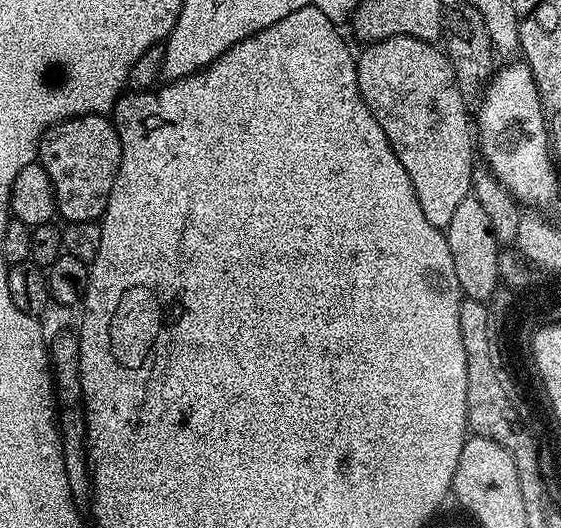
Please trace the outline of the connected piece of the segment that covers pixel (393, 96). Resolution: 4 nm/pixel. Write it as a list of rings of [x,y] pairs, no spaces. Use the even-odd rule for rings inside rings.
[[[411,36],[375,40],[363,48],[366,49],[362,56],[360,52],[356,60],[362,101],[368,106],[368,110],[372,110],[376,122],[380,122],[380,130],[384,130],[396,158],[400,158],[400,166],[408,170],[408,178],[412,178],[412,190],[420,202],[420,210],[424,210],[424,218],[428,218],[432,226],[444,230],[448,222],[452,222],[452,213],[459,208],[460,202],[472,195],[476,167],[472,116],[471,113],[470,116],[466,113],[468,101],[462,96],[456,82],[454,68],[441,47],[435,46],[431,41]]]

